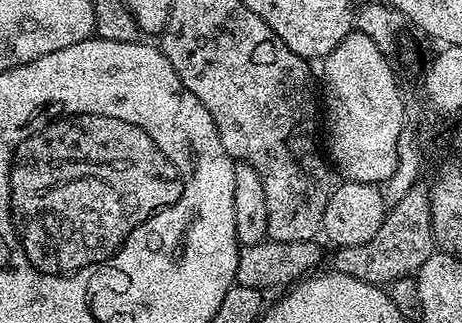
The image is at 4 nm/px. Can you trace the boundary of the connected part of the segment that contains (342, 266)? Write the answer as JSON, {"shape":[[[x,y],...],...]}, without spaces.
{"shape":[[[416,187],[409,191],[399,202],[392,204],[386,215],[383,217],[381,227],[377,227],[377,235],[369,239],[369,243],[358,245],[357,247],[338,247],[334,250],[335,254],[330,254],[330,268],[337,273],[344,273],[353,279],[361,279],[370,285],[380,287],[390,286],[392,281],[399,277],[418,274],[419,268],[429,259],[431,253],[436,252],[435,236],[431,226],[431,202],[426,188]]]}

